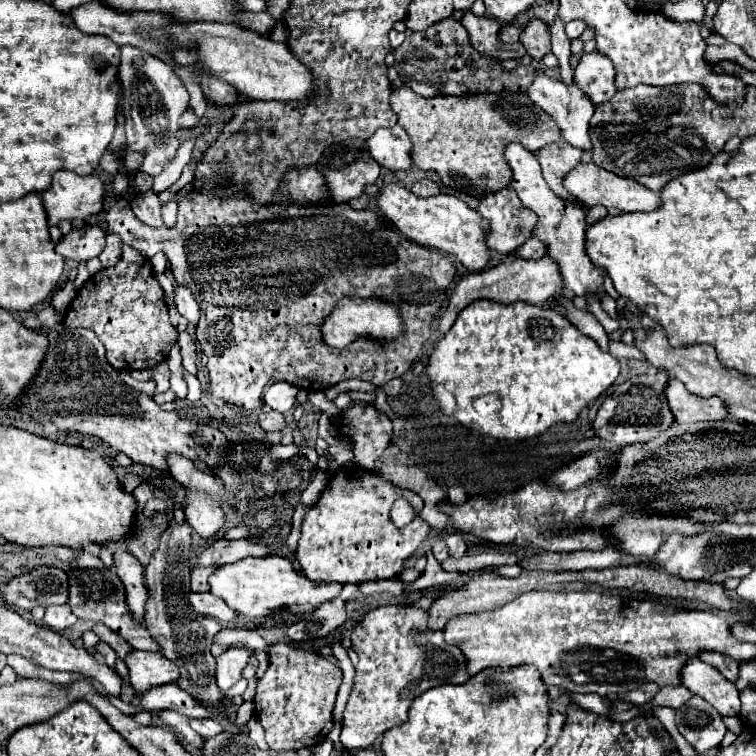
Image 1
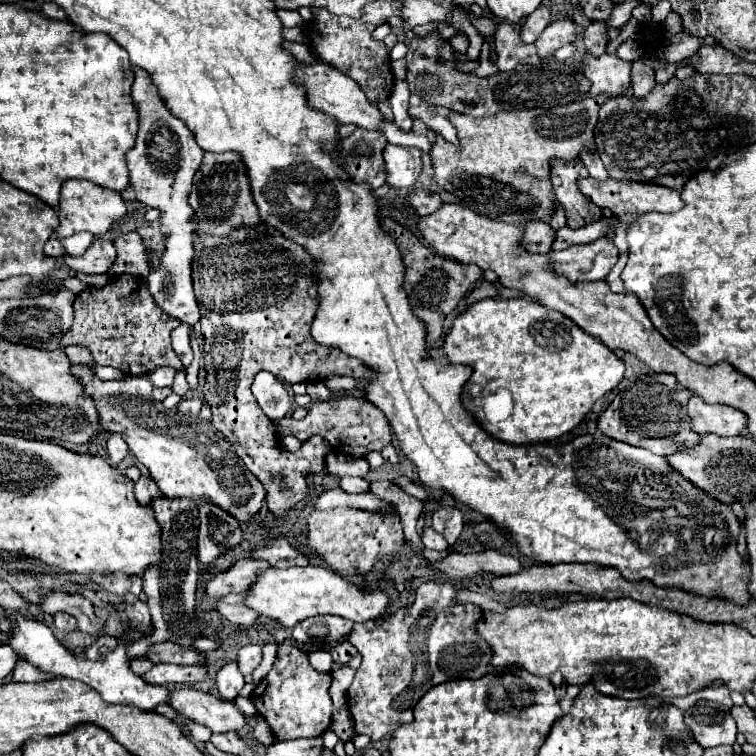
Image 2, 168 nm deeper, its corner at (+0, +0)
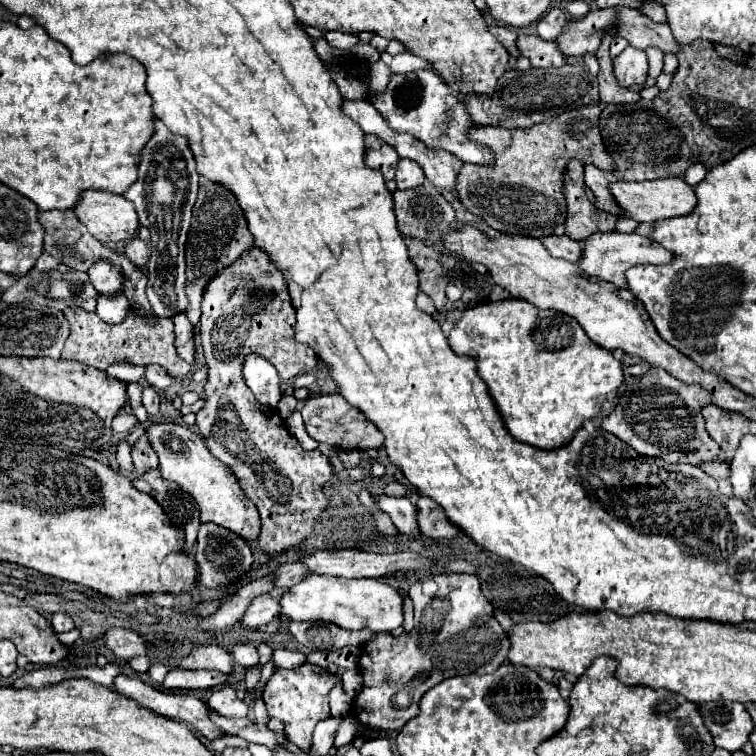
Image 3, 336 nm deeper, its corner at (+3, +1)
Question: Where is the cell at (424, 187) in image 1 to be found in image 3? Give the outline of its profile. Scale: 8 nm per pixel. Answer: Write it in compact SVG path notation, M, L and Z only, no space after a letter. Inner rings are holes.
M425 182L419 188L411 188L411 190L395 190L393 198L395 198L395 214L397 214L397 224L399 224L401 234L427 242L431 246L441 244L445 230L451 228L457 220L451 204L429 182Z

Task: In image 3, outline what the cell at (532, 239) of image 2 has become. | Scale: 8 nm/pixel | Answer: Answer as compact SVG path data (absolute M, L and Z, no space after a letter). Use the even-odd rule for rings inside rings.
M547 236L543 238L543 244L555 258L563 258L573 264L579 264L581 260L581 242L573 242L569 236Z

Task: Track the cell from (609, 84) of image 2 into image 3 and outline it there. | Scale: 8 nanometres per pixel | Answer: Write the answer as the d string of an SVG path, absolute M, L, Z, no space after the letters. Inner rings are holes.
M627 46L615 60L615 78L621 86L643 86L649 74L649 60L645 50L637 50L633 46Z

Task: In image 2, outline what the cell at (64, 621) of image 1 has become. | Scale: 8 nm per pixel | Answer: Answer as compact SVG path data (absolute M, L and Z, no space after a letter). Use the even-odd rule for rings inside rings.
M54 613L54 627L60 631L74 631L76 629L76 619L68 613Z

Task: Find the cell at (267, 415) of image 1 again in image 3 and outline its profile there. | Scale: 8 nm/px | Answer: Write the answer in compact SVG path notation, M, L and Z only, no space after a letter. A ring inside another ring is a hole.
M323 394L323 396L307 398L301 408L301 414L307 434L317 442L339 446L341 450L361 450L361 452L369 448L381 448L383 444L383 434L375 428L375 424L365 420L365 416L357 412L357 408L353 408L339 394Z

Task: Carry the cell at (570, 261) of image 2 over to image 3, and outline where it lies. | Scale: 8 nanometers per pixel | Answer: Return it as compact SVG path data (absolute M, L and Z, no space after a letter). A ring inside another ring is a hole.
M593 234L583 242L583 258L581 258L581 270L589 276L603 278L607 282L613 282L617 288L625 288L625 270L637 264L669 264L673 260L673 252L665 250L661 244L653 242L651 238L639 236L639 234Z

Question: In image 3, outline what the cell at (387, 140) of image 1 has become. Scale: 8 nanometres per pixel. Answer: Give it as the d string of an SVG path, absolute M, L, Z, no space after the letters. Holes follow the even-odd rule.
M401 158L399 160L399 168L397 168L397 188L399 190L409 190L409 188L417 188L425 182L425 174L423 170L417 166L417 162Z

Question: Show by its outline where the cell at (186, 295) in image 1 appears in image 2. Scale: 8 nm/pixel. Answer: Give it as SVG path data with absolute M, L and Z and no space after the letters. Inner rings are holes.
M132 65L134 83L132 83L132 99L138 111L138 137L136 145L128 151L126 163L130 173L130 185L122 191L124 201L142 201L148 207L160 209L162 233L168 237L166 251L162 255L160 267L154 269L146 279L150 283L150 291L154 301L168 313L176 315L182 323L194 327L200 321L198 301L192 291L190 263L194 257L192 247L192 207L188 205L188 193L192 187L192 177L202 161L202 147L196 143L192 131L182 119L176 119L172 111L166 111L164 99L160 99L156 87L152 87L152 79L148 79L148 71L140 71L140 67Z

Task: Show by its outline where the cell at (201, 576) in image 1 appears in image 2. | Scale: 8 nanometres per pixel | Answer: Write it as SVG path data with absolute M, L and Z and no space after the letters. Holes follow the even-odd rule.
M236 561L230 569L226 571L218 571L204 589L204 595L208 597L222 597L228 593L244 593L252 583L254 583L254 575L258 569L270 567L264 561Z

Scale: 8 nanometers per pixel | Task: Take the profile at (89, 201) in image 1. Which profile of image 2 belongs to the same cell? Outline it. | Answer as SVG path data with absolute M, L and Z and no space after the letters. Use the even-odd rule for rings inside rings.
M66 179L60 191L60 203L58 203L58 215L60 215L60 225L56 227L56 237L68 237L80 231L94 233L96 237L102 237L114 221L126 215L126 205L120 197L118 191L104 189L96 183L90 181L80 181L80 179Z

